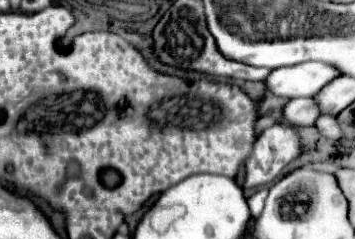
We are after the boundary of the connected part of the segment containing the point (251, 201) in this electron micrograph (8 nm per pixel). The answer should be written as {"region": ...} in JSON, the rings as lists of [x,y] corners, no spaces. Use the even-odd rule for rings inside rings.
{"region":[[[264,187],[264,189],[256,191],[252,197],[248,197],[248,205],[250,205],[250,211],[252,211],[254,217],[258,217],[258,213],[262,213],[262,207],[264,207],[264,199],[266,199],[266,195],[268,195],[268,189]]]}

